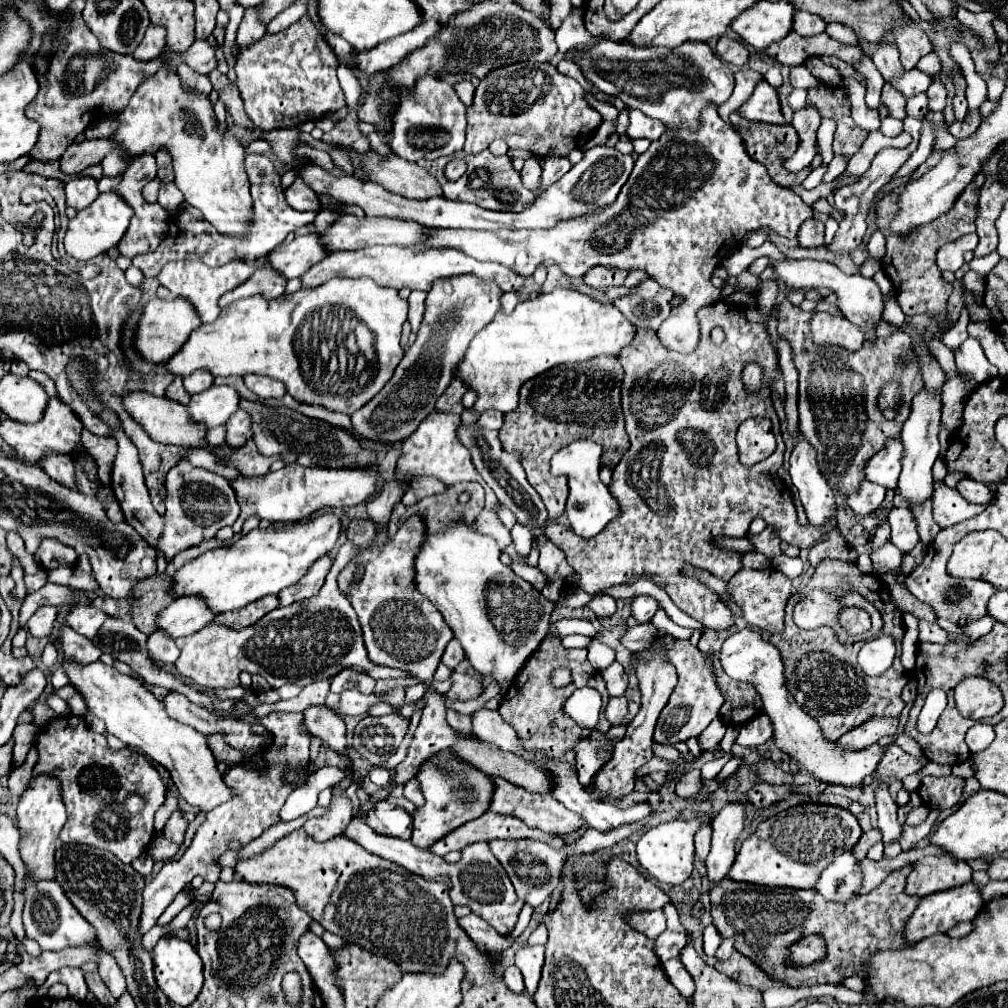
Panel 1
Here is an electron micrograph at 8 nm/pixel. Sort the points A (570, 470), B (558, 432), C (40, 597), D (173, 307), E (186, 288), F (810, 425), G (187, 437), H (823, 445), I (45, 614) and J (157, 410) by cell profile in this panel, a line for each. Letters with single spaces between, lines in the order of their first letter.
A
B
C
D
E
F H
G J
I

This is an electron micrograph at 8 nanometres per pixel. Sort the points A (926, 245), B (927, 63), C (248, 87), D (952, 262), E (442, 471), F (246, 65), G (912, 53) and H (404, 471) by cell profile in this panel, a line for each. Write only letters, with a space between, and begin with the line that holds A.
A
B
C F
D
E H
G

